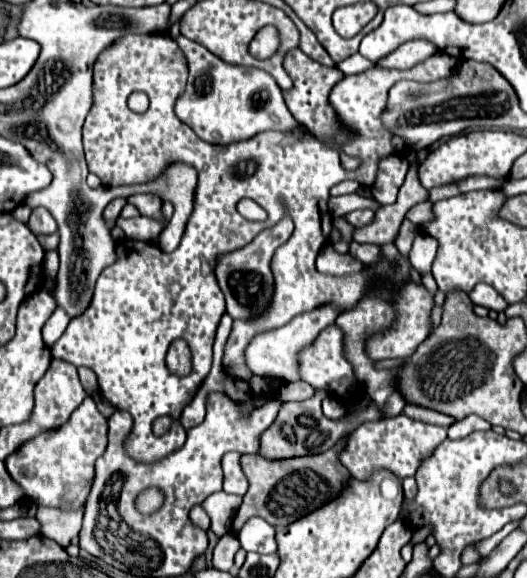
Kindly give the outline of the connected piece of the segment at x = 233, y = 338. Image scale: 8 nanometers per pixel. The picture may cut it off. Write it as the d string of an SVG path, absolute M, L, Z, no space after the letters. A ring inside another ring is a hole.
M118 38L118 42L112 42L100 56L98 62L94 62L94 102L92 108L86 116L84 128L82 128L82 142L84 142L84 154L88 162L88 170L96 174L104 186L124 186L124 184L142 184L148 180L158 178L164 168L168 168L172 162L186 162L192 164L200 172L200 180L194 192L194 214L190 214L190 222L186 226L186 234L182 236L180 246L172 254L164 254L158 246L152 246L148 242L136 242L136 240L122 240L118 244L118 260L108 266L102 276L96 282L96 298L92 298L92 304L88 310L70 320L70 326L66 332L50 346L50 352L54 358L60 358L64 362L70 362L74 366L86 366L94 370L98 378L98 388L100 394L118 410L126 410L134 418L134 432L130 432L126 440L126 450L132 458L140 462L156 462L170 452L178 450L182 446L180 434L176 432L166 432L162 436L156 436L152 432L152 424L160 416L170 416L172 420L180 420L182 410L194 400L200 384L210 372L212 364L212 342L216 334L216 326L224 314L224 294L216 294L216 276L214 276L214 262L220 254L234 252L248 242L254 240L254 236L266 228L276 224L284 212L292 216L294 220L294 232L288 238L286 244L282 244L272 258L272 274L274 274L274 298L270 300L270 310L266 314L260 314L258 318L250 320L235 320L230 332L230 338L226 342L224 350L224 370L238 378L248 382L252 396L270 396L272 390L280 388L280 380L274 378L258 378L256 374L250 374L250 368L246 366L244 350L252 342L254 336L280 328L288 324L294 316L302 312L310 312L318 306L332 304L338 312L346 312L354 308L360 300L362 294L366 294L366 286L370 286L370 270L362 268L358 274L350 276L330 276L322 274L314 266L314 256L320 252L320 246L326 244L330 231L333 228L332 216L328 208L330 198L330 188L342 180L356 180L362 186L372 186L376 172L378 172L378 160L382 156L390 154L404 154L408 148L404 142L398 142L390 136L388 130L384 130L380 122L380 112L386 106L388 90L394 82L398 80L418 80L418 82L434 82L438 78L444 78L452 74L456 66L456 58L450 58L446 54L432 54L426 58L426 62L420 62L418 66L410 70L386 70L378 64L368 68L362 74L356 76L346 76L340 80L332 94L330 94L330 104L338 112L340 120L346 122L346 126L354 132L354 138L344 144L344 154L360 158L360 168L356 170L344 170L340 166L340 156L336 150L324 146L316 136L302 134L302 132L264 132L258 134L250 140L236 142L230 146L216 146L200 140L190 126L178 120L174 114L174 104L178 96L184 92L186 78L188 78L188 66L186 66L186 56L182 50L178 50L178 44L174 40L162 40L162 44L126 44L126 38ZM132 92L144 92L150 98L150 108L144 114L136 114L126 106L126 100ZM240 198L252 198L258 202L266 212L268 218L264 222L250 222L244 220L236 212L236 204ZM182 338L188 342L192 350L192 372L188 376L176 376L170 374L168 368L164 366L166 352L172 344L172 340Z

